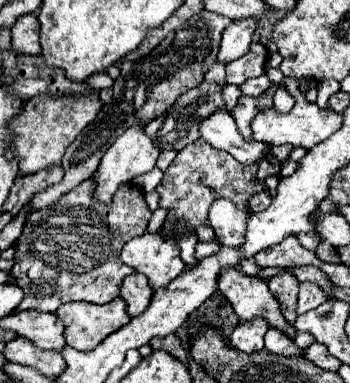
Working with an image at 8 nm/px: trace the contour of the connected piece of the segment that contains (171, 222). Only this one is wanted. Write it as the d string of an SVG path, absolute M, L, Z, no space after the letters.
M196 140L184 146L164 172L162 184L156 188L160 194L160 208L168 210L168 218L158 234L166 240L178 240L180 234L190 234L198 226L208 224L210 206L218 198L232 200L238 210L250 210L248 200L254 194L266 190L266 180L256 178L260 162L262 160L258 160L256 164L240 164L228 152L212 148L204 140Z

